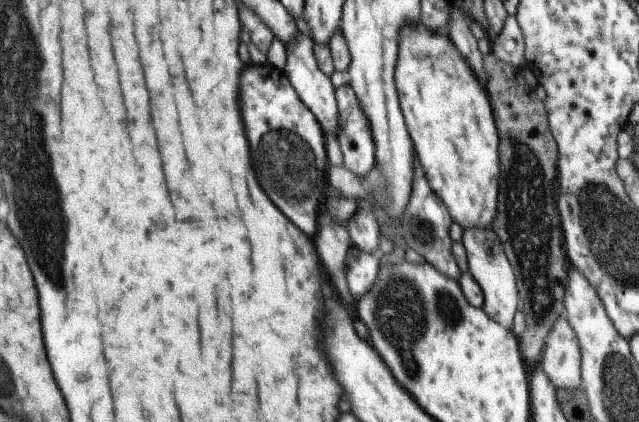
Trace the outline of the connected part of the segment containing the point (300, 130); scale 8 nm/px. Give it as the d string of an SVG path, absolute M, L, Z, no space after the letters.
M270 63L257 64L243 71L241 111L247 127L255 173L263 191L301 231L305 231L307 235L315 235L317 218L328 190L331 189L327 178L329 161L325 135L320 123L297 95L284 70L279 70Z

